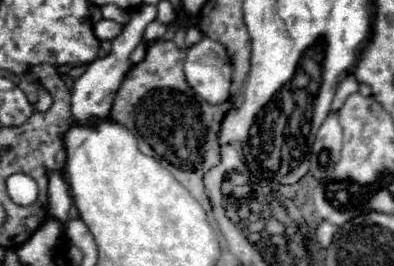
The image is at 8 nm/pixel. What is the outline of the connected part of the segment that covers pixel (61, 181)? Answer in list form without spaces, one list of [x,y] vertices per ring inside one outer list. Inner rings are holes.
[[[62,170],[48,172],[48,212],[50,216],[66,222],[70,204],[72,204],[70,188],[68,188],[68,182]]]

